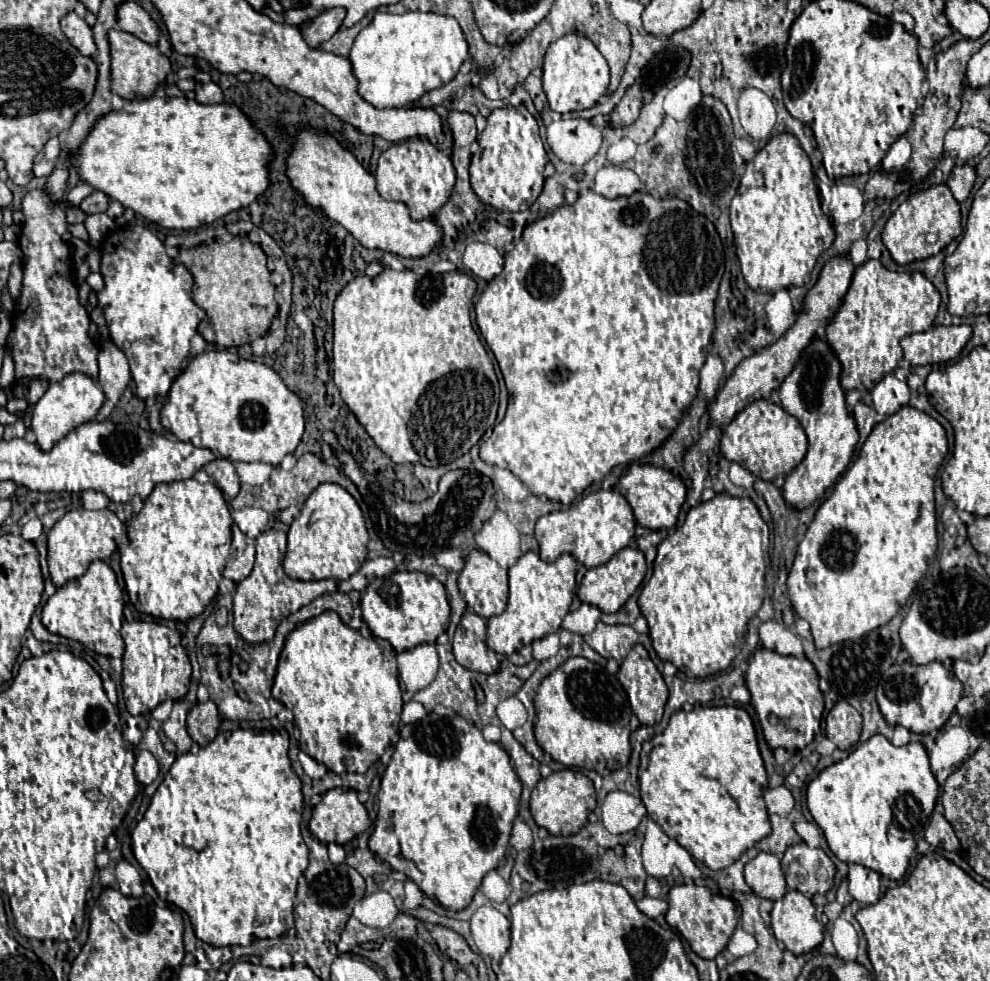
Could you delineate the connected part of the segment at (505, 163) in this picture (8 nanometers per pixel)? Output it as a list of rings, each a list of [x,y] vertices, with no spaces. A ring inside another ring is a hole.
[[[525,105],[495,109],[487,117],[487,127],[477,143],[481,157],[477,164],[471,163],[469,167],[470,184],[475,195],[483,203],[501,211],[529,209],[543,191],[543,167],[547,163],[535,117],[525,109]]]

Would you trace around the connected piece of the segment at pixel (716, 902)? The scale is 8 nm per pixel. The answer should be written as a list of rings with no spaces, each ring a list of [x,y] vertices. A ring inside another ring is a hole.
[[[675,885],[669,891],[669,911],[665,915],[667,923],[679,931],[691,945],[691,949],[703,957],[703,959],[715,959],[717,953],[721,953],[733,935],[737,923],[739,923],[739,913],[737,913],[737,903],[733,899],[715,895],[707,887],[697,887],[697,885]]]

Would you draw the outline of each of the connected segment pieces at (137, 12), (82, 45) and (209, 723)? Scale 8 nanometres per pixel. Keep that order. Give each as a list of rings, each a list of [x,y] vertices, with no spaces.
[[[127,1],[127,3],[119,5],[117,23],[119,23],[119,27],[123,31],[139,37],[145,43],[157,45],[157,41],[159,41],[161,31],[157,27],[157,23],[151,19],[151,15],[139,3]]]
[[[69,11],[61,19],[61,31],[67,35],[67,39],[87,57],[93,57],[97,53],[97,47],[93,43],[91,27],[85,23],[83,17],[79,17],[75,11]]]
[[[213,701],[197,703],[195,707],[189,709],[187,731],[195,743],[199,743],[201,747],[211,743],[217,737],[217,729],[219,729],[219,713]]]

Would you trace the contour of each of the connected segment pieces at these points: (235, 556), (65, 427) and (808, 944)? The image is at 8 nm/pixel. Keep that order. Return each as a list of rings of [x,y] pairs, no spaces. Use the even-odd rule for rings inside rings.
[[[233,525],[233,541],[231,541],[231,559],[225,565],[223,577],[231,581],[243,581],[255,563],[255,541],[239,531],[237,525]]]
[[[71,373],[71,375],[63,377],[63,381],[51,383],[47,387],[47,391],[43,393],[43,397],[35,403],[33,413],[31,413],[29,431],[35,435],[37,447],[41,447],[41,451],[51,451],[53,445],[59,439],[63,439],[71,429],[79,427],[85,421],[91,421],[97,415],[97,411],[101,409],[103,401],[105,401],[105,395],[99,389],[99,385],[83,373]]]
[[[789,889],[783,899],[773,905],[771,929],[785,949],[793,955],[801,955],[821,945],[825,925],[817,919],[811,899],[795,889]]]

